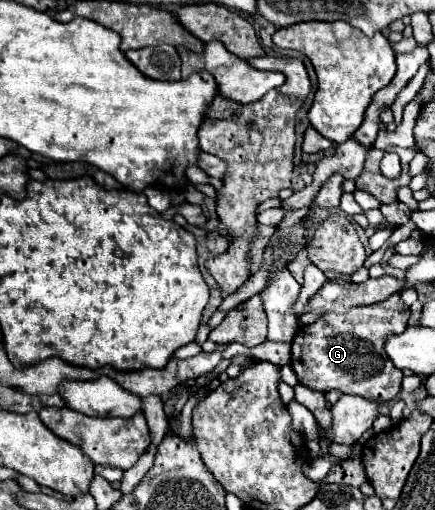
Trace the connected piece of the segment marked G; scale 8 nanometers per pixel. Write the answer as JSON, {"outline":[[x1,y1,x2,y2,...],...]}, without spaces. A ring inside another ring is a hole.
{"outline":[[390,296,382,304,358,306,346,314,326,312,316,322,302,326,292,340,292,370,298,382,316,392,340,390,342,394,354,394,368,400,388,402,396,398,402,384,402,370,398,370,388,358,372,358,372,340,386,340,386,336,406,330,410,310,400,296]]}

